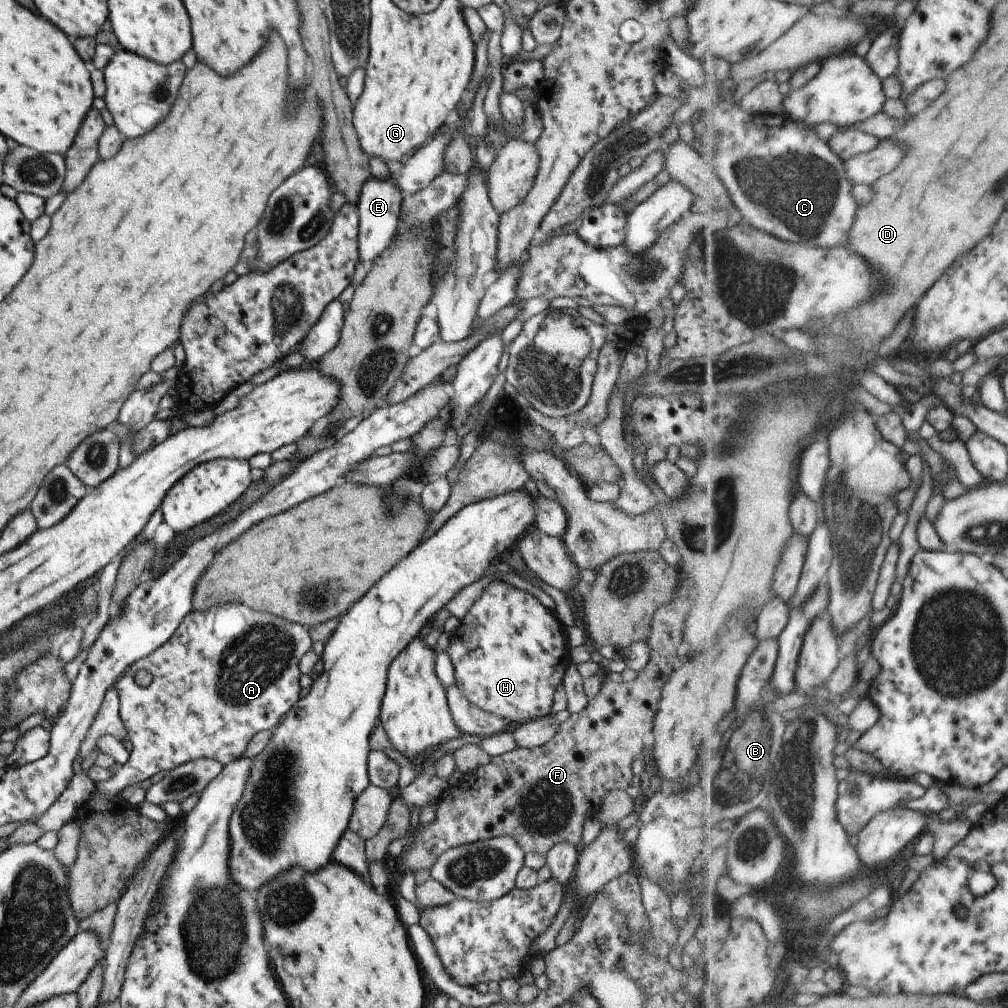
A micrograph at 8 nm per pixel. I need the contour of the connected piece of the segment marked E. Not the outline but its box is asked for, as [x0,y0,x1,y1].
[355,175,403,267]

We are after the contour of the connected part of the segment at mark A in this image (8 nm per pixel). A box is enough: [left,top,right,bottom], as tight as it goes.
[94,604,311,800]

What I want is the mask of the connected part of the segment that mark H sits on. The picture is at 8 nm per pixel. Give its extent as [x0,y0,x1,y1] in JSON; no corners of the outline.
[447,581,571,727]

